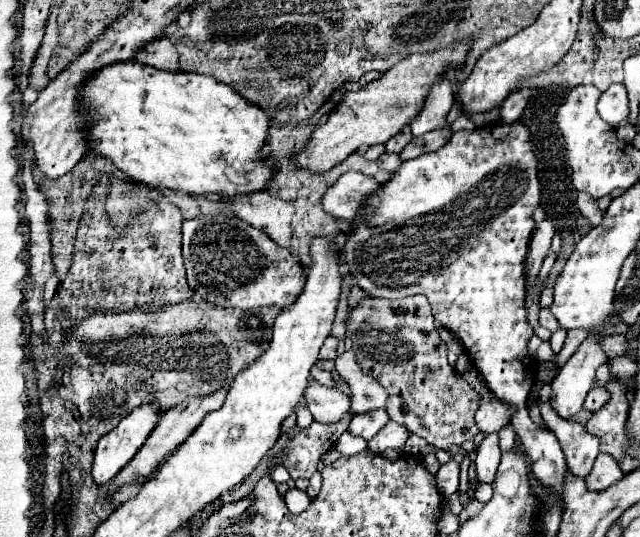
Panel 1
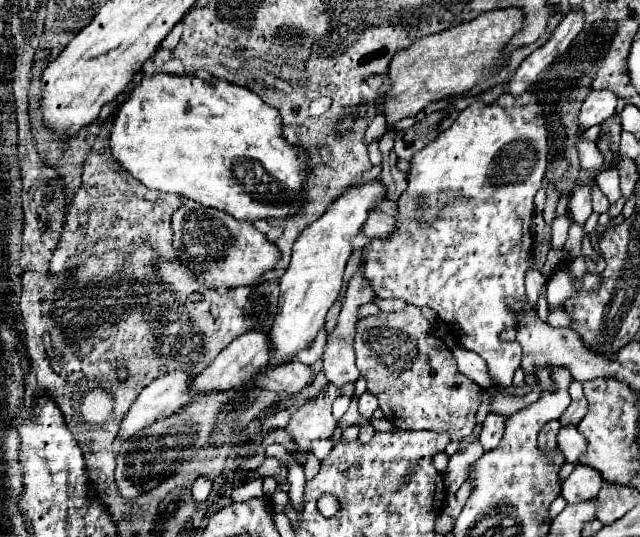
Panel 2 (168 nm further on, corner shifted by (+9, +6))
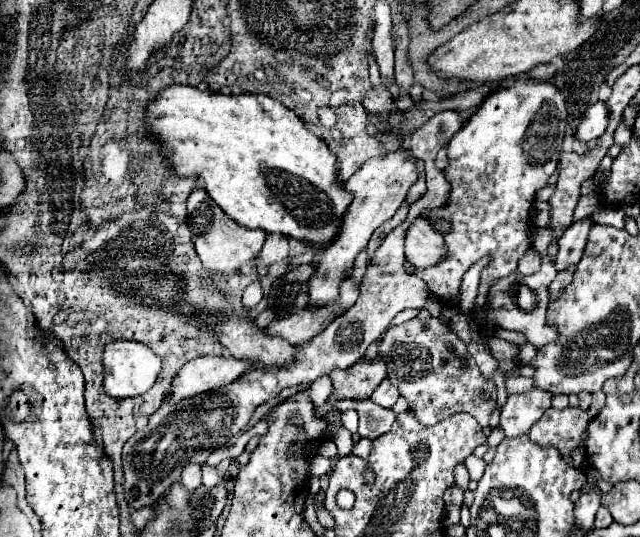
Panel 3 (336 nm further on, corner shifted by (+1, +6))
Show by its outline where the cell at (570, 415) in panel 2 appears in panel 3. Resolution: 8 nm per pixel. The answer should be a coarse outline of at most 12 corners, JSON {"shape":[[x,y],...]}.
{"shape":[[579,407],[547,409],[529,429],[567,465],[591,415]]}

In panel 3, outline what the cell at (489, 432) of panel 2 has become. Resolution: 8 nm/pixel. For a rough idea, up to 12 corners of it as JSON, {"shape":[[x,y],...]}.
{"shape":[[533,387],[501,409],[507,437],[525,435],[553,395]]}

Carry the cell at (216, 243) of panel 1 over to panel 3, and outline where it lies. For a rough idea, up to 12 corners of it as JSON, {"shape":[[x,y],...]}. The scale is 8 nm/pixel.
{"shape":[[195,187],[187,199],[193,245],[209,271],[235,273],[265,243]]}

